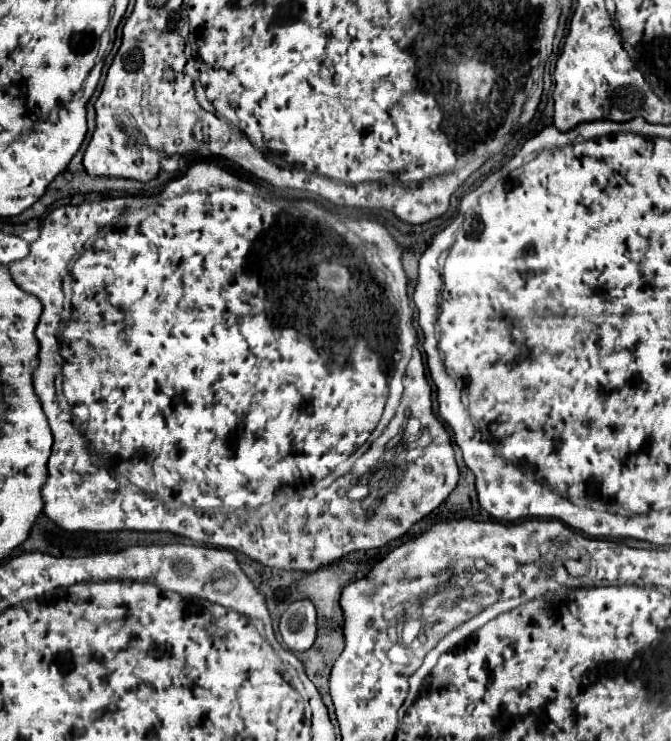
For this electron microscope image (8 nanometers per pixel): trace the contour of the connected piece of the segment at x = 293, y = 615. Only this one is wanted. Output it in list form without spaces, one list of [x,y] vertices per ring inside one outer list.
[[[295,601],[285,609],[279,633],[291,651],[307,651],[315,641],[315,631],[315,607],[311,601]]]

